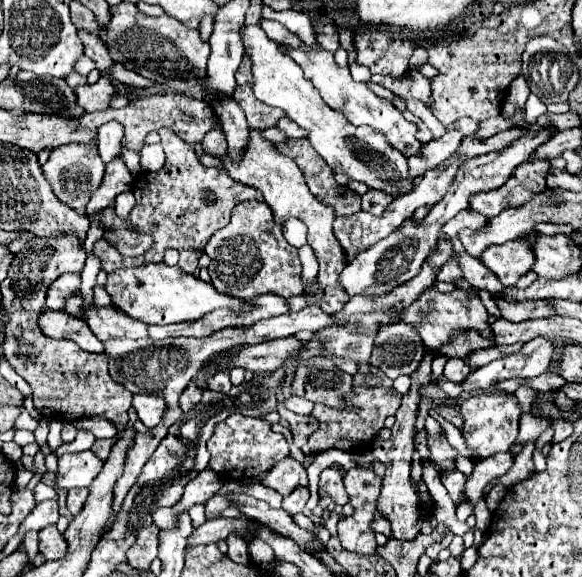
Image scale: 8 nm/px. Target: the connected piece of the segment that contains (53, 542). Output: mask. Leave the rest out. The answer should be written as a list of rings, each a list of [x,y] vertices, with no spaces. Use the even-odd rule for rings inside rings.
[[[55,524],[39,530],[39,550],[47,560],[59,560],[67,552],[67,540]]]

